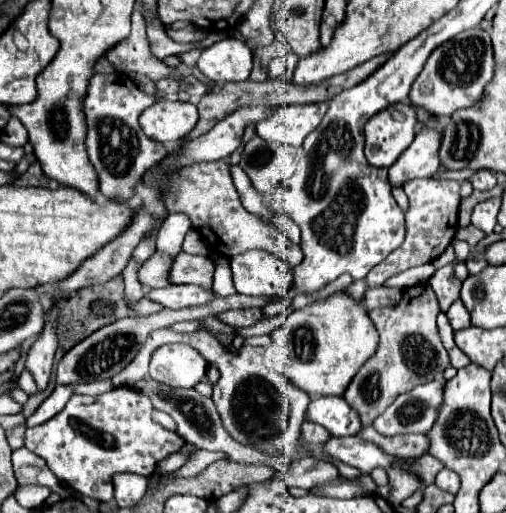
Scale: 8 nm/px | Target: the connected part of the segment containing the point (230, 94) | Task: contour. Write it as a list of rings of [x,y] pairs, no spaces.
[[[377,55],[369,61],[365,61],[363,65],[351,69],[349,73],[341,73],[337,77],[329,77],[329,81],[323,81],[321,85],[313,85],[313,89],[297,89],[297,85],[293,85],[293,81],[285,81],[285,79],[275,79],[275,81],[265,81],[265,83],[253,83],[253,81],[243,81],[243,83],[225,83],[219,91],[215,93],[207,93],[201,101],[199,101],[199,123],[197,127],[187,135],[187,139],[195,139],[203,133],[207,133],[217,121],[221,121],[223,117],[227,117],[229,113],[233,113],[239,107],[251,107],[251,105],[269,105],[269,107],[279,107],[279,105],[297,105],[297,103],[329,103],[337,93],[341,93],[343,89],[349,89],[357,83],[361,83],[363,79],[367,79],[379,65],[383,65],[389,59],[389,55]]]

